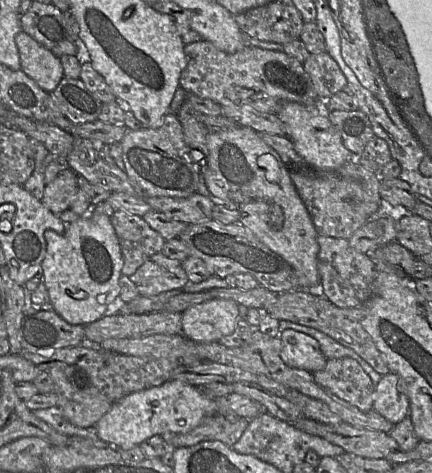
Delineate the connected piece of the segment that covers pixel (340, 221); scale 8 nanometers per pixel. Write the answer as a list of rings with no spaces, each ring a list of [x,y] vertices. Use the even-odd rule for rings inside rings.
[[[260,132],[259,136],[281,158],[319,235],[348,240],[368,220],[384,213],[379,191],[381,177],[365,168],[357,159],[351,160],[335,171],[326,172],[306,162],[297,153],[288,136],[266,132]]]

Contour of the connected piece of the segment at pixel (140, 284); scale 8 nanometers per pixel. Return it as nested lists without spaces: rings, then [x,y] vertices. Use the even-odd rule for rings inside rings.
[[[163,252],[147,259],[129,278],[136,285],[140,296],[156,296],[169,290],[181,290],[189,281],[182,262],[168,258]]]

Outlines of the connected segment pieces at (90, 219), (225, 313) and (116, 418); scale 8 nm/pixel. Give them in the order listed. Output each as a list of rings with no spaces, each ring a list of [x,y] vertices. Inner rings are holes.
[[[92,213],[74,222],[67,223],[63,234],[46,230],[44,235],[47,249],[41,269],[50,296],[50,303],[55,312],[72,325],[87,325],[103,318],[106,311],[111,309],[119,298],[119,278],[124,266],[121,246],[111,218],[105,214]]]
[[[213,298],[182,312],[182,334],[195,343],[218,342],[234,332],[239,319],[236,301]]]
[[[167,380],[159,386],[153,386],[141,391],[132,392],[112,403],[109,411],[94,425],[97,435],[105,442],[116,444],[121,449],[130,449],[154,435],[165,437],[168,434],[188,432],[198,426],[206,417],[219,414],[216,399],[211,399],[202,393],[201,389],[180,380]]]

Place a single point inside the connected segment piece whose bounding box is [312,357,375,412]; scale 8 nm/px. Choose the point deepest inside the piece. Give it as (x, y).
(344, 377)

